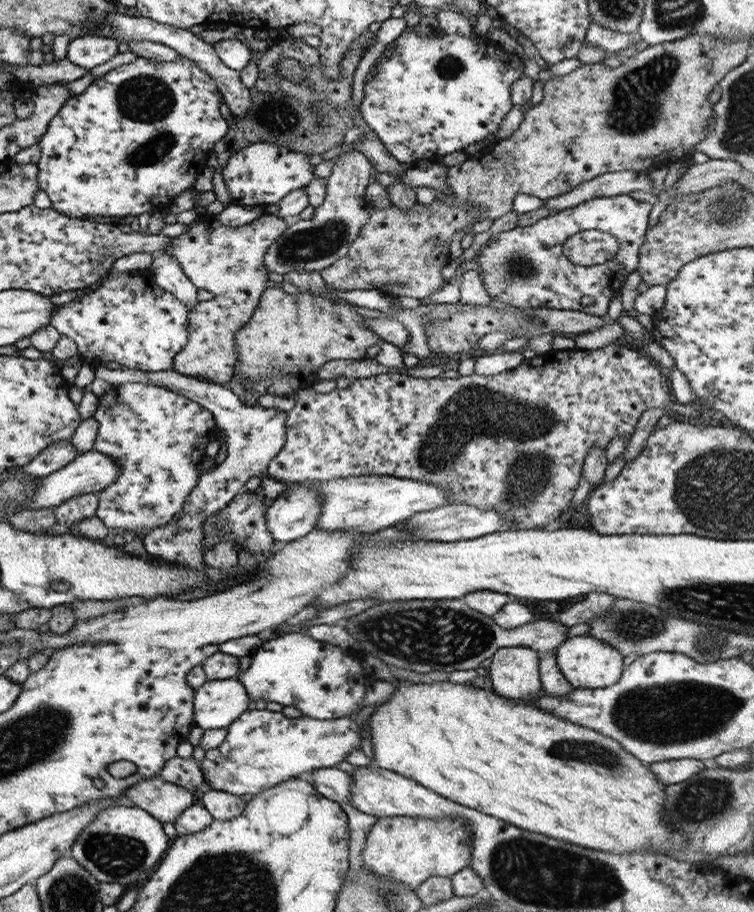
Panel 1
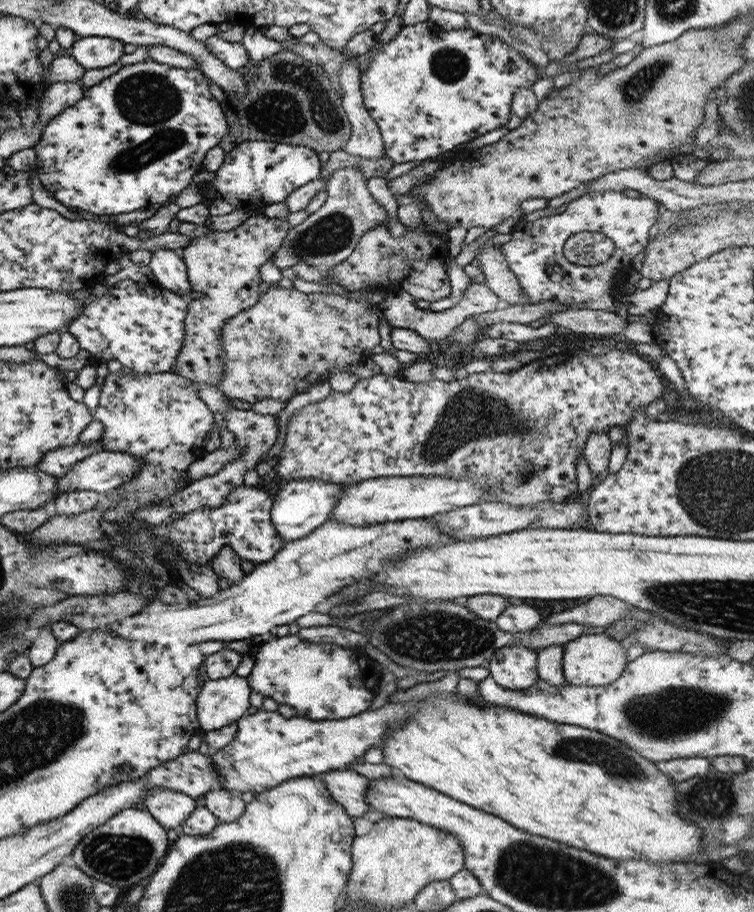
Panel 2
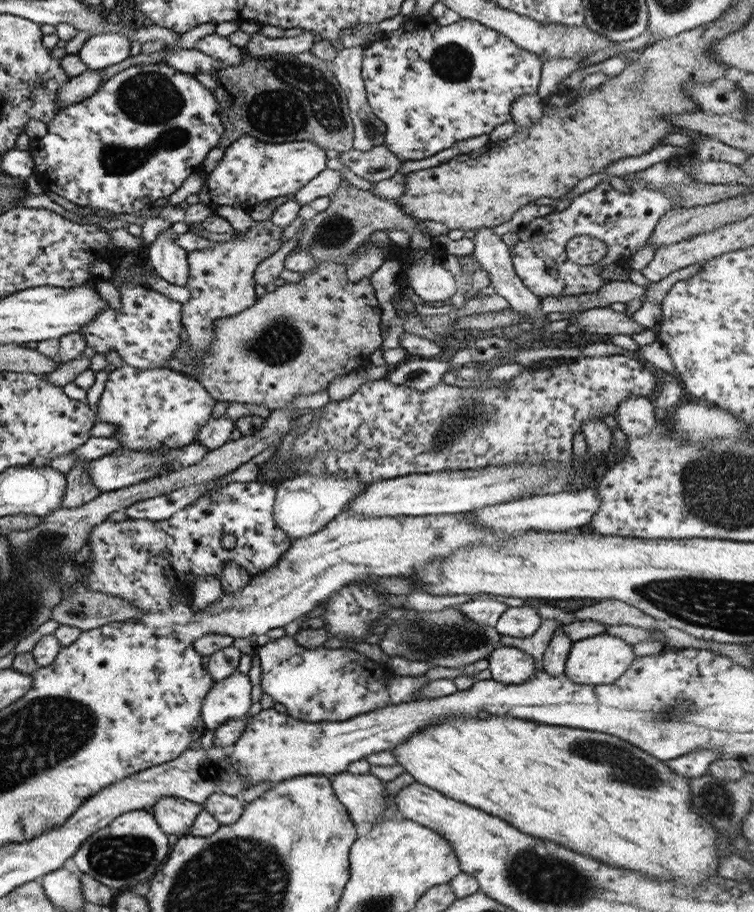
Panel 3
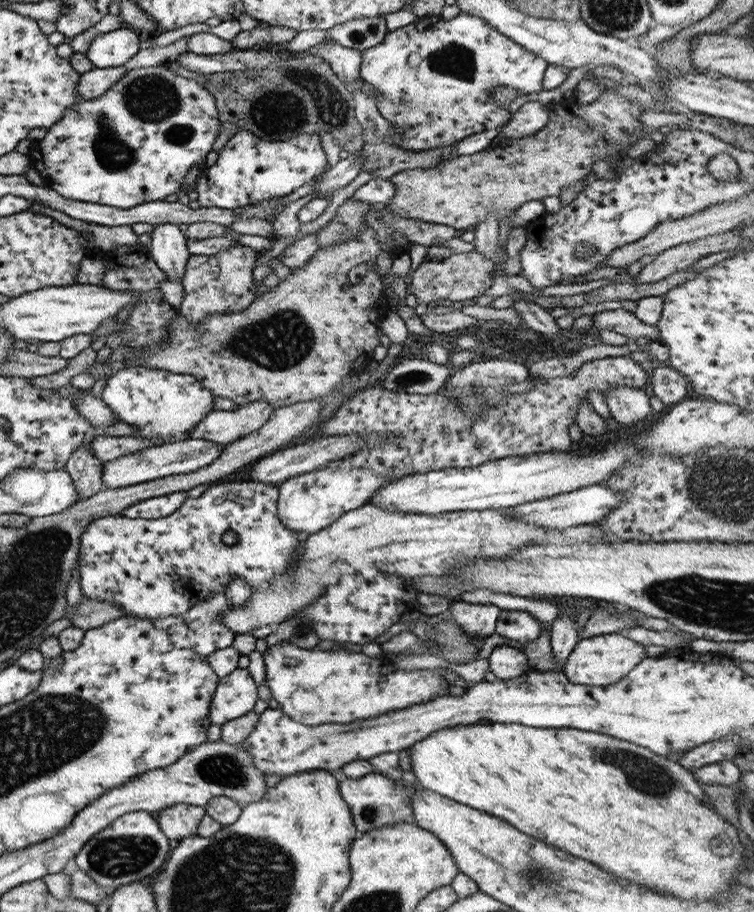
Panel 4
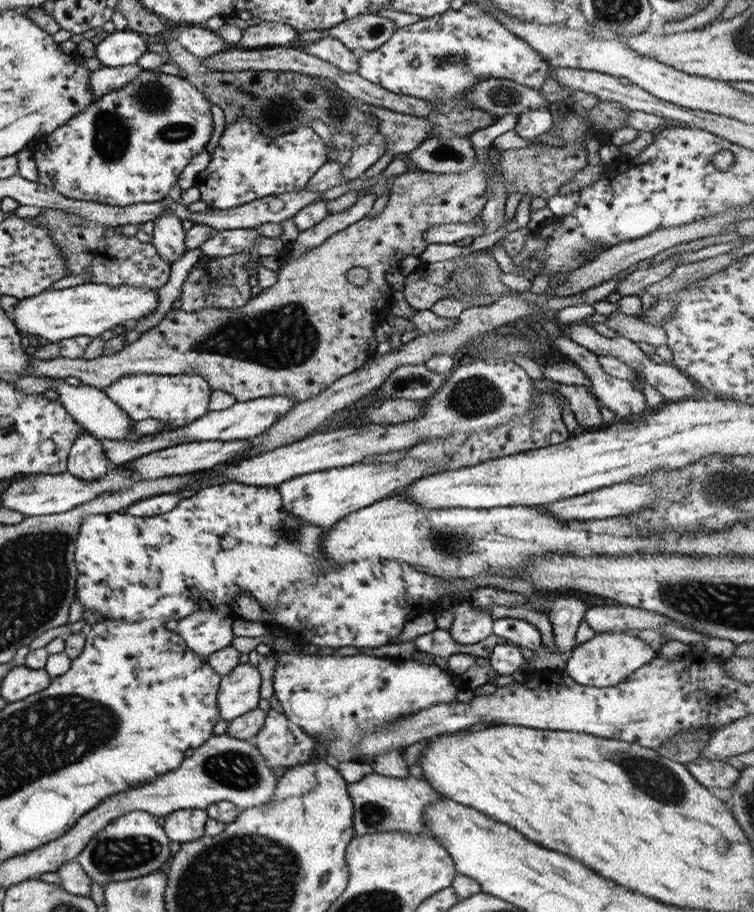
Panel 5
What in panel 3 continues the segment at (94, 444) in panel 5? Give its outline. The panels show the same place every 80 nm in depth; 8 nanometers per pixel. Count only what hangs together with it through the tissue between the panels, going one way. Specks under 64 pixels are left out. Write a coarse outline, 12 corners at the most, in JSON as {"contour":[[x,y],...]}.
{"contour":[[88,460],[66,472],[59,508],[75,508],[100,493],[88,477]]}

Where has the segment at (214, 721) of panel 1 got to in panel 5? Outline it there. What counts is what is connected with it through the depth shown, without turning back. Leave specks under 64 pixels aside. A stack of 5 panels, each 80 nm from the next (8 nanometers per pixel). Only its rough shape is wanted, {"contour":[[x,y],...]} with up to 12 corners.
{"contour":[[238,663],[221,675],[216,694],[220,720],[253,710],[261,678]]}

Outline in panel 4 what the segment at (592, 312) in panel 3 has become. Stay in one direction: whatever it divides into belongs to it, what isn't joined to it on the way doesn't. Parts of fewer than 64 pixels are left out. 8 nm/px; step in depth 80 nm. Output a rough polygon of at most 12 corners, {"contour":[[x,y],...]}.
{"contour":[[624,309],[592,314],[598,330],[611,330],[630,341],[658,341],[656,325],[639,321]]}

